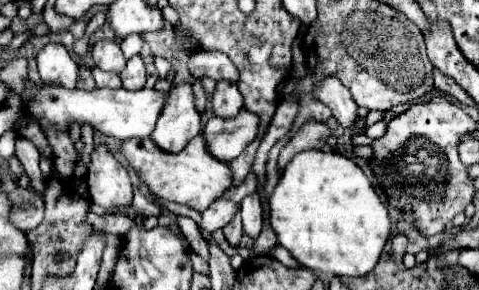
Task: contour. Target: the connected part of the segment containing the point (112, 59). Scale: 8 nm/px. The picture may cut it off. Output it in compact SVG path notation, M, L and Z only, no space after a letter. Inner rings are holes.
M100 40L92 46L90 50L96 66L100 70L108 70L108 72L122 72L126 66L126 58L120 50L118 42L108 42L108 40Z

